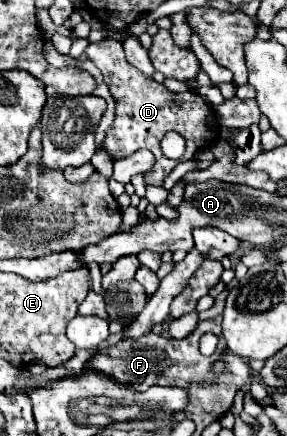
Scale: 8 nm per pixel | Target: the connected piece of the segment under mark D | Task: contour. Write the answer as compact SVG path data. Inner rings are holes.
M102 39L98 43L90 43L86 47L88 59L102 71L106 85L110 87L112 97L116 97L116 117L112 127L106 131L104 149L110 153L112 159L122 159L138 149L148 149L156 157L153 168L144 174L148 185L162 187L164 179L180 163L177 160L169 160L160 151L160 141L168 131L176 131L186 139L188 145L188 159L194 157L196 151L206 149L212 141L218 137L218 123L216 115L212 115L212 107L196 93L172 93L162 83L156 83L152 77L140 75L136 67L132 67L124 59L124 49L120 41L114 39Z

